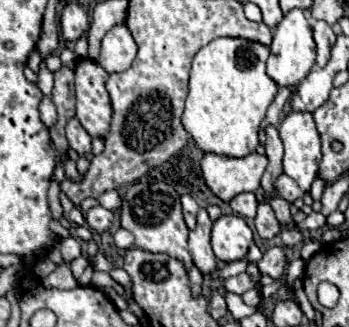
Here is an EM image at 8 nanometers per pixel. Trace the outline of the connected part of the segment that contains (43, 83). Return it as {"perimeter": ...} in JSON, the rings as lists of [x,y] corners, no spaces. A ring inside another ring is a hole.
{"perimeter":[[[42,61],[42,65],[40,65],[40,73],[38,73],[38,83],[36,83],[36,85],[40,87],[40,91],[42,91],[46,97],[52,95],[52,71],[48,71],[48,67],[46,67],[44,61]]]}

